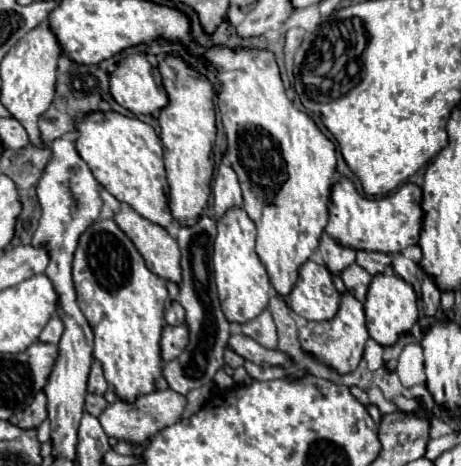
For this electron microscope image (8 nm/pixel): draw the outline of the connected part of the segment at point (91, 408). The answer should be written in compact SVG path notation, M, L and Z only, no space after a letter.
M88 393L86 395L86 411L94 417L98 417L102 411L106 409L106 401L102 395L94 395L94 393Z

